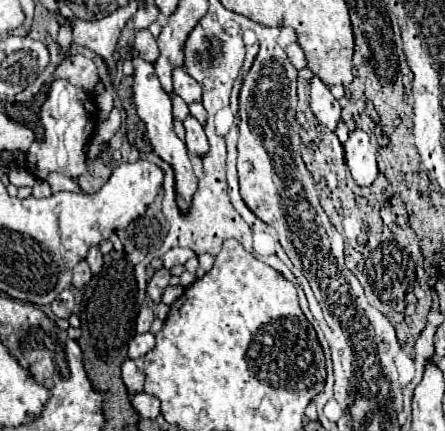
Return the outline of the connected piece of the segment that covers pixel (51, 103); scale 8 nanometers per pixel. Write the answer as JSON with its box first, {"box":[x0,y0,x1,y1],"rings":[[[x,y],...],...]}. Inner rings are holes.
{"box":[28,80,96,180],"rings":[[[54,80],[48,92],[46,102],[42,104],[42,126],[44,126],[44,140],[34,144],[28,150],[28,164],[30,164],[30,172],[40,178],[46,180],[50,172],[62,172],[70,178],[78,178],[80,174],[86,172],[86,160],[84,160],[84,152],[82,146],[84,142],[90,138],[90,134],[94,132],[96,126],[96,108],[92,104],[92,98],[78,90],[76,86],[72,86],[68,80]]]}

